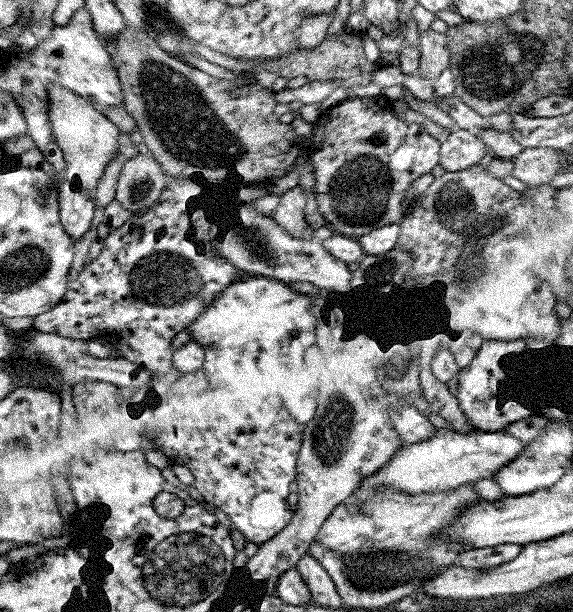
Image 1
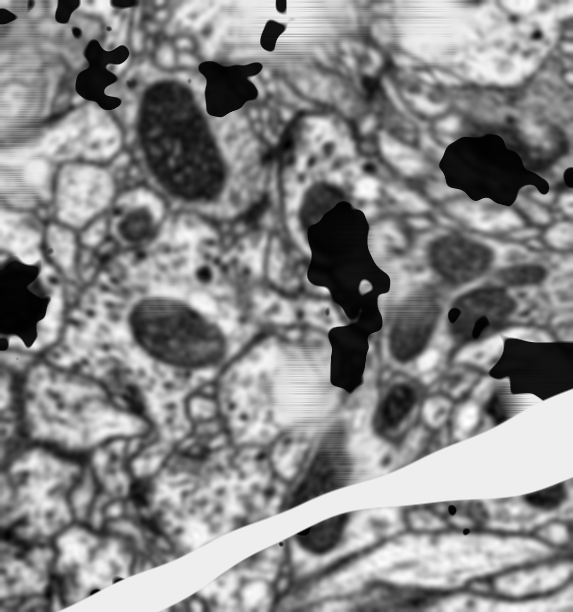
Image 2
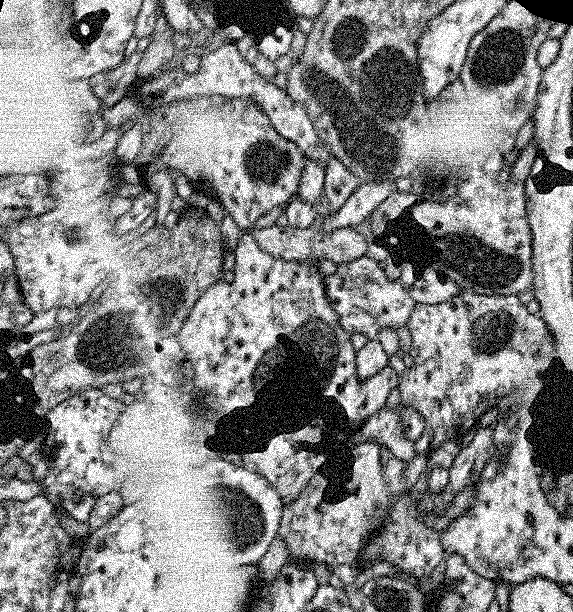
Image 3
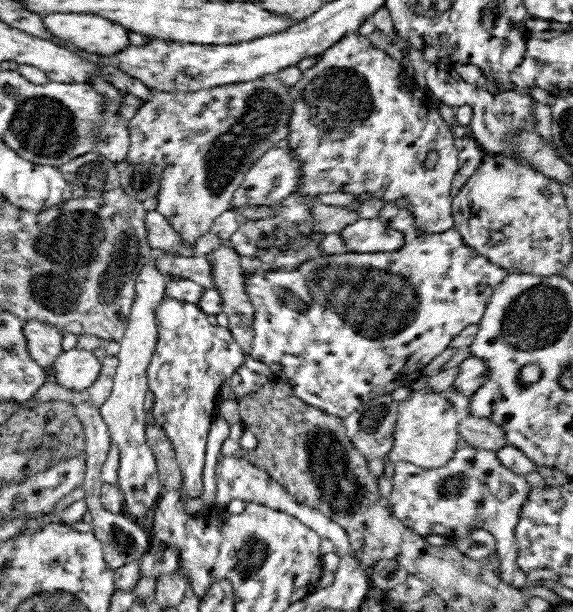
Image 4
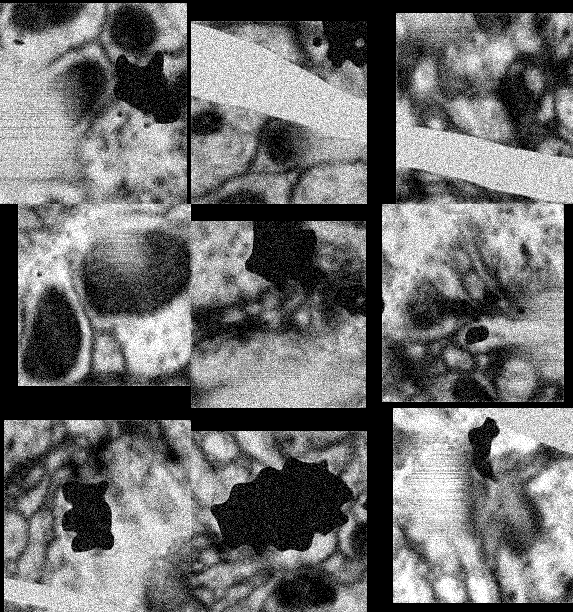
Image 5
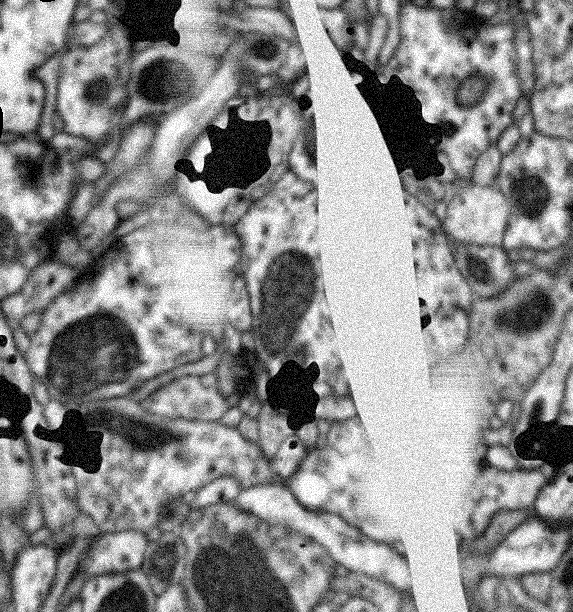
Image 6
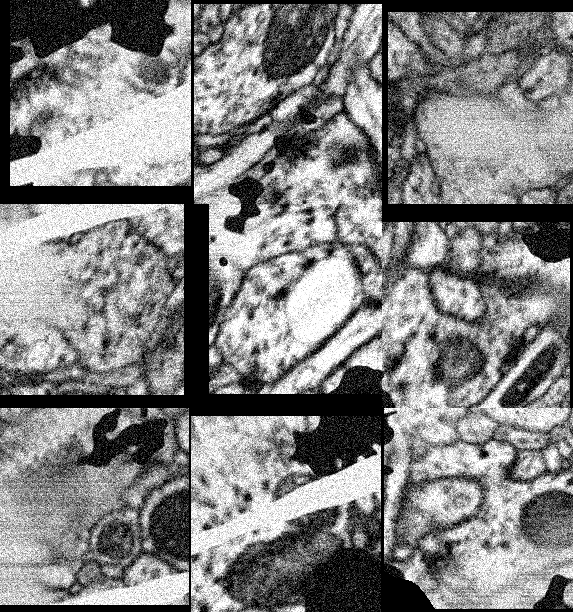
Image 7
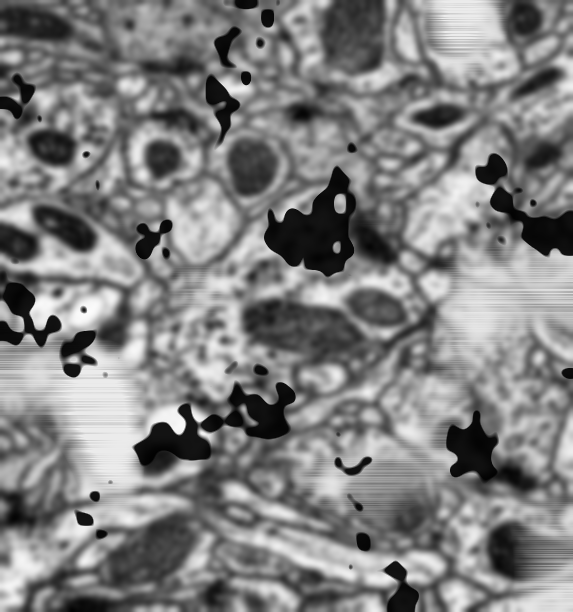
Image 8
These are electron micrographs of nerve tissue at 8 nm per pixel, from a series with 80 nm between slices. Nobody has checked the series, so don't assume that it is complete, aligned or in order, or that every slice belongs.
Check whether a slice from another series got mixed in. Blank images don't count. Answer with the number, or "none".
5

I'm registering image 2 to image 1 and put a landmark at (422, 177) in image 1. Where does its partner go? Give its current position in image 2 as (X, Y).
(397, 216)

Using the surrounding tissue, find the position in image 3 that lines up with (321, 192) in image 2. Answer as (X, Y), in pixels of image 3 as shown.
(242, 160)

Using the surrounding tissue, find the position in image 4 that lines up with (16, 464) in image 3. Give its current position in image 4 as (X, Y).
(487, 562)

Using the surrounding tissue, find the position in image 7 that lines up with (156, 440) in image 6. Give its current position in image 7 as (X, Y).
(73, 320)

